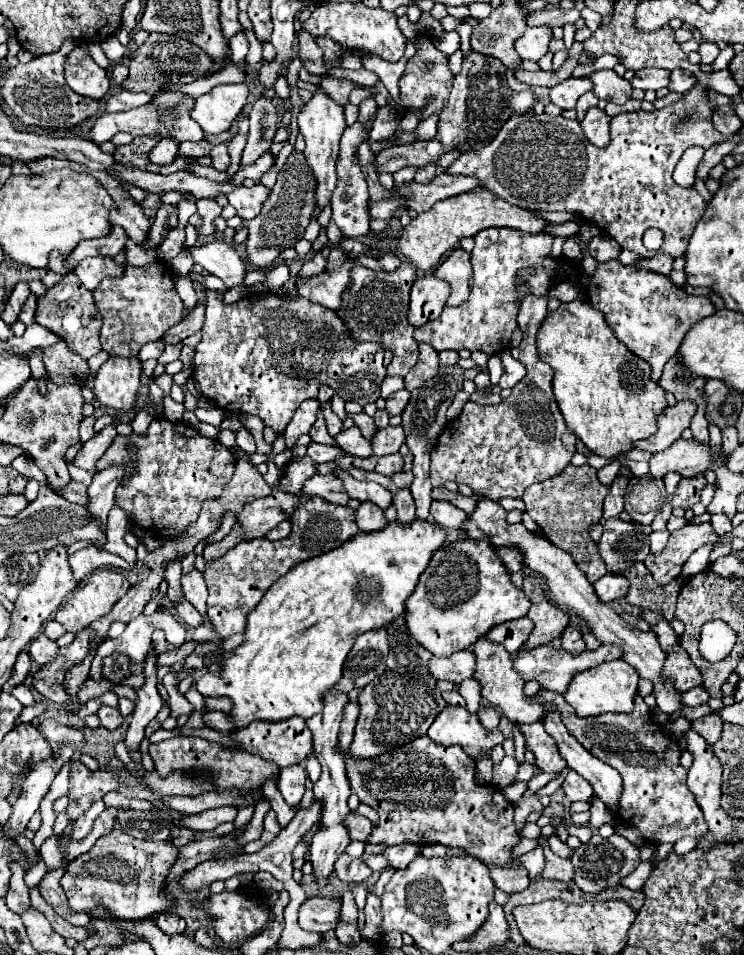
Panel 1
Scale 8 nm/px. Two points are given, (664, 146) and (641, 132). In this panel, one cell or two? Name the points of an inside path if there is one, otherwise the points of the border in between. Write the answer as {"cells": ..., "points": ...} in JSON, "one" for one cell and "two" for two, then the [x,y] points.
{"cells":"one","points":[[663,145]]}

